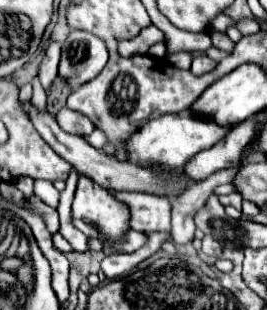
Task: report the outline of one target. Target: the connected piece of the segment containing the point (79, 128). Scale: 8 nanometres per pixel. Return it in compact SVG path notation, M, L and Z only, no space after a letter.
M61 108L57 114L57 124L61 126L61 130L69 132L69 134L77 134L77 136L85 136L85 134L91 134L95 130L95 126L91 124L89 118L85 118L83 114L77 114L69 108Z

